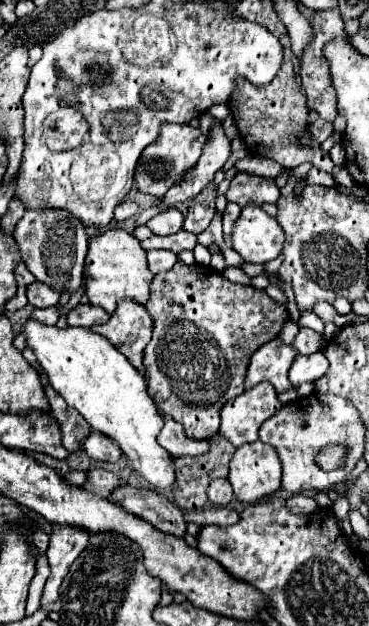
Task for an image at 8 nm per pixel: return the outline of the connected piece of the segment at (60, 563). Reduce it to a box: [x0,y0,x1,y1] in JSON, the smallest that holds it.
[41,525,87,607]

